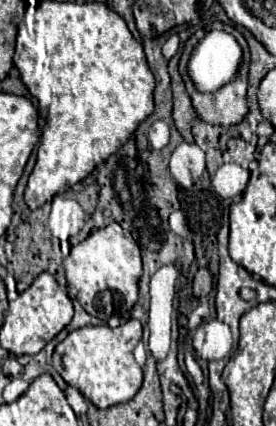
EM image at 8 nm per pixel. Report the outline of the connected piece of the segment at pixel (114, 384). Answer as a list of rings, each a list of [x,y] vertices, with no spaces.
[[[130,319],[116,329],[110,329],[108,325],[86,325],[70,331],[68,337],[56,345],[52,365],[62,379],[76,387],[92,405],[106,409],[132,399],[142,385],[142,369],[132,353],[140,339],[142,325],[136,319]]]

